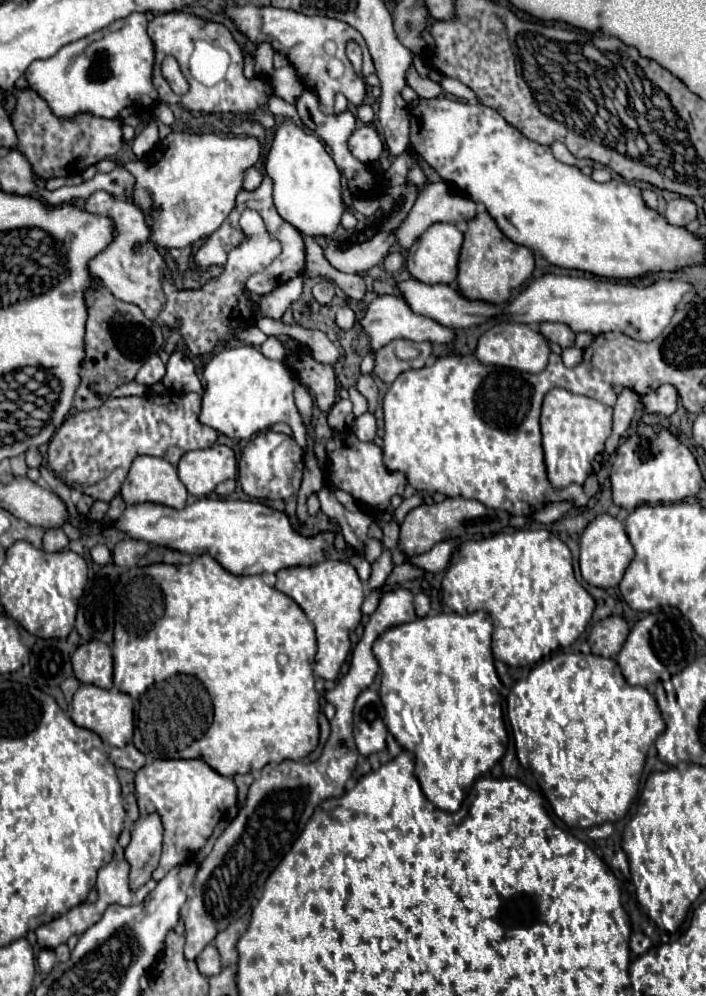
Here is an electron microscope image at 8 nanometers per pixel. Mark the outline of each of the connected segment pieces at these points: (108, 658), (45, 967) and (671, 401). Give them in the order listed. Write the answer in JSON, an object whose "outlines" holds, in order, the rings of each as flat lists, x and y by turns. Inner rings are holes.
{"outlines":[[[90,640,76,648,72,656,74,676,84,684,110,690,113,686,112,648,100,640]],[[42,950,40,956,38,956,38,966,40,966,40,970,42,970,42,972,50,972,54,964,56,964,54,950]],[[660,386,652,394,644,396,641,400,644,413,660,414,660,416,672,416,678,404,678,394,674,386]]]}

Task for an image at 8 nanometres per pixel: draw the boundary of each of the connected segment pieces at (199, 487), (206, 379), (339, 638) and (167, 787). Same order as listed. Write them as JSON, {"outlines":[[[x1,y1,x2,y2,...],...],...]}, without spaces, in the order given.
{"outlines":[[[214,444,206,450,186,452,176,468,188,492,204,496,220,482,236,476,236,456,228,446]],[[238,346,224,348,214,354,202,374,204,396,202,396,202,412,200,422,226,434,230,438,250,440,254,434,268,430,268,426,276,422,286,422,292,426,298,436,298,444,304,448,304,424,300,422,300,414,294,404,294,378,288,366,280,360,266,358,254,346]],[[322,560,312,566,282,568,276,576,276,588,290,596,316,628,318,654,314,674,324,680,336,680,340,676,340,666,350,652,350,632,362,620,360,606,364,600,364,584,358,578,354,566,342,560]],[[154,760,136,772,136,798,140,814,160,814,164,824,164,848,160,866,154,872,158,882,164,874,178,864,184,864,196,856,196,852,212,836,214,826,236,804,236,784,212,770,204,760]]]}

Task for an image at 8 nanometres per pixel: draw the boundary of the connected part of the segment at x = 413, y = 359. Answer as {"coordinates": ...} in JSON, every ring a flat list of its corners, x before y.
{"coordinates":[[392,340,384,348,376,352,374,374,392,384,402,372,412,368,422,368,432,354,432,346,428,342,412,342,412,340]]}

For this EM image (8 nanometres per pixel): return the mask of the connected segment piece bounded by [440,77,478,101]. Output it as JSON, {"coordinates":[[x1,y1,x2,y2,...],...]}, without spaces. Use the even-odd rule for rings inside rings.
{"coordinates":[[444,77,440,82,440,85,445,93,450,93,467,101,478,101,474,92,458,80]]}

